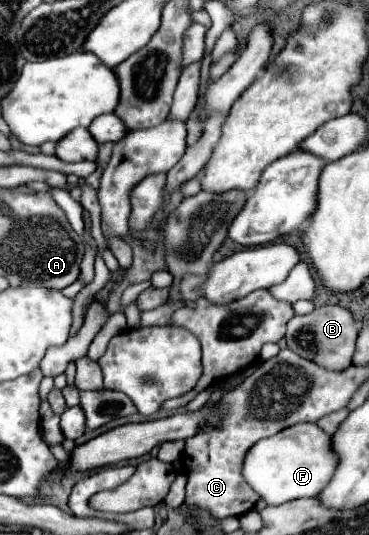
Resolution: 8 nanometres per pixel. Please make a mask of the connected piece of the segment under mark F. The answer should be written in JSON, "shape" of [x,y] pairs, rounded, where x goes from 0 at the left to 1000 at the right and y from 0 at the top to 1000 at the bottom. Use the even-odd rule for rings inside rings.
{"shape":[[[856,791],[791,794],[743,817],[699,824],[667,850],[656,888],[721,944],[764,944],[818,929],[856,929],[900,895],[916,873],[916,850],[900,839],[900,817]]]}

